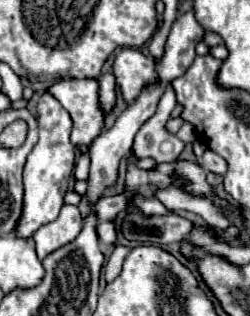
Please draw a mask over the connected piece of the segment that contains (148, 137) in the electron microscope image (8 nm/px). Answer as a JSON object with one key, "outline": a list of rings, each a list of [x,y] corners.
{"outline":[[[172,87],[166,89],[166,93],[160,99],[158,111],[152,119],[148,119],[134,139],[134,155],[136,157],[152,157],[158,163],[172,163],[180,157],[186,143],[180,141],[174,133],[166,129],[166,121],[170,119],[170,113],[176,105],[176,95]]]}

